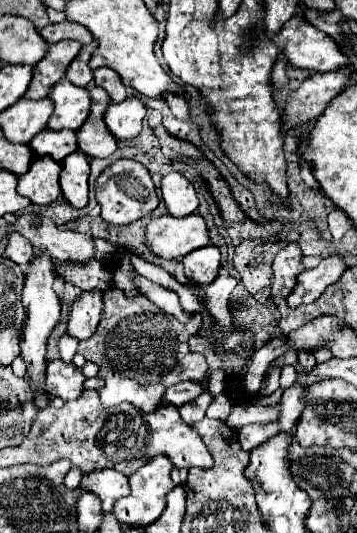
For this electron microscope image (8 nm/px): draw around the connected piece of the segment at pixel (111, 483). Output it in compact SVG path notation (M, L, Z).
M104 468L104 470L94 470L86 476L82 476L80 482L82 490L94 492L102 500L102 510L104 514L110 514L114 508L114 502L122 496L130 494L130 484L128 478L116 470Z

